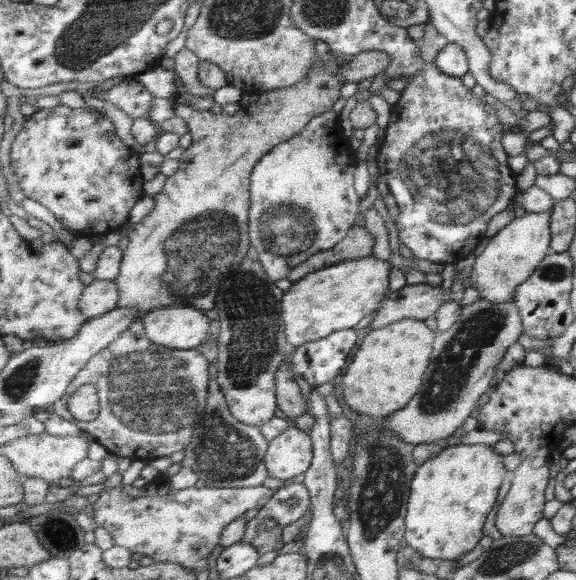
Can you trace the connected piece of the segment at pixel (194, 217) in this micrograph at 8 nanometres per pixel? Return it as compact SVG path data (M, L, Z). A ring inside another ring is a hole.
M331 53L319 55L306 77L297 84L286 89L265 91L255 103L241 106L234 115L219 112L217 108L200 111L177 102L176 116L188 122L192 144L181 154L179 170L173 176L166 177L162 191L154 195L154 209L141 222L134 223L128 234L130 243L124 252L119 277L114 281L119 287L117 309L135 308L139 310L138 319L165 306L193 306L203 311L215 309L215 298L221 282L227 278L227 270L231 270L231 266L241 266L251 248L249 190L253 169L275 146L299 134L312 118L329 112L335 106L341 98L341 86L344 84L338 72L349 57L352 56L337 54L336 58Z

